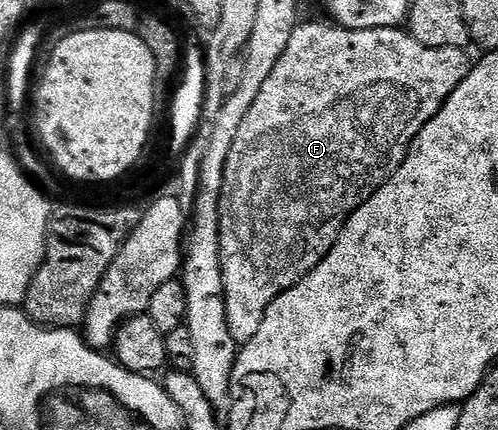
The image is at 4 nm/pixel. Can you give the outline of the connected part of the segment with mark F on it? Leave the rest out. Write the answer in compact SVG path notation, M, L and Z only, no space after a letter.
M298 22L291 33L291 41L287 41L287 49L279 57L275 69L271 69L271 77L263 81L263 89L259 89L259 97L255 97L255 105L243 117L243 125L239 125L239 133L235 133L235 141L231 144L231 153L227 153L227 167L223 173L223 191L219 201L219 245L221 246L221 264L223 265L223 293L227 309L227 329L231 337L239 345L247 344L255 333L259 333L259 325L263 325L265 310L291 285L295 285L335 245L337 235L349 220L350 214L361 207L382 187L399 169L399 165L407 157L409 147L415 137L439 113L439 109L459 89L459 85L467 77L471 66L470 52L464 47L451 49L431 49L409 34L401 27L387 29L347 29L338 27L332 22L305 23Z

